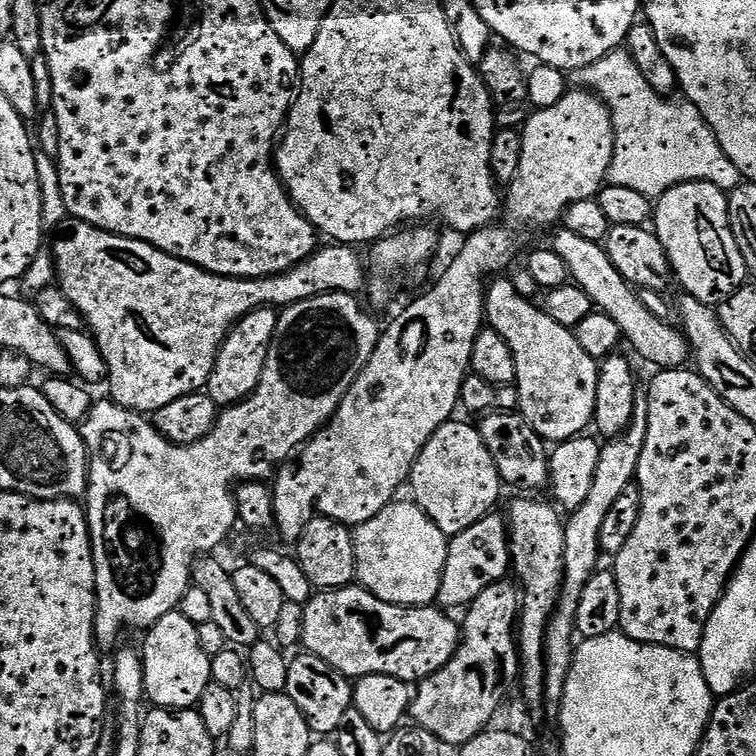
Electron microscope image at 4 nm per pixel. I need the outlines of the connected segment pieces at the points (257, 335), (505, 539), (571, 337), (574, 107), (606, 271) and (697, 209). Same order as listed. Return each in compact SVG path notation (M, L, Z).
M255 308L229 332L220 348L220 357L216 359L214 370L206 385L206 394L217 406L231 406L247 400L262 382L264 367L274 348L278 336L280 317L275 308Z
M489 514L481 518L470 530L462 530L462 534L451 537L448 558L444 567L443 582L440 584L438 604L441 609L463 609L470 606L492 584L505 579L513 567L512 541L510 524L497 514Z
M496 278L486 288L486 320L496 332L510 342L518 362L515 387L520 390L519 415L532 423L532 428L545 442L572 440L593 423L600 378L600 364L586 354L573 329L550 318L543 307L524 300L508 278Z
M569 90L562 102L533 111L522 129L522 166L506 192L506 216L524 228L560 224L572 204L599 197L615 150L612 114L594 92Z
M561 230L553 238L550 248L560 255L562 262L568 264L568 272L574 283L583 292L590 294L593 305L615 322L626 344L642 359L657 364L655 367L660 370L682 368L689 363L690 347L687 336L675 323L655 317L646 308L639 291L624 280L618 270L614 270L614 262L610 262L604 244L586 242L586 238L578 238L578 234Z
M699 180L671 188L654 204L654 231L672 262L675 279L687 295L713 306L729 300L750 276L732 229L729 199L718 186Z

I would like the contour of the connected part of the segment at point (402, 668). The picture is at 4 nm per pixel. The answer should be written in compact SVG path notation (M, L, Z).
M359 584L315 593L302 610L300 640L309 655L322 658L357 680L374 674L419 682L447 666L462 641L462 628L436 606L383 602Z

